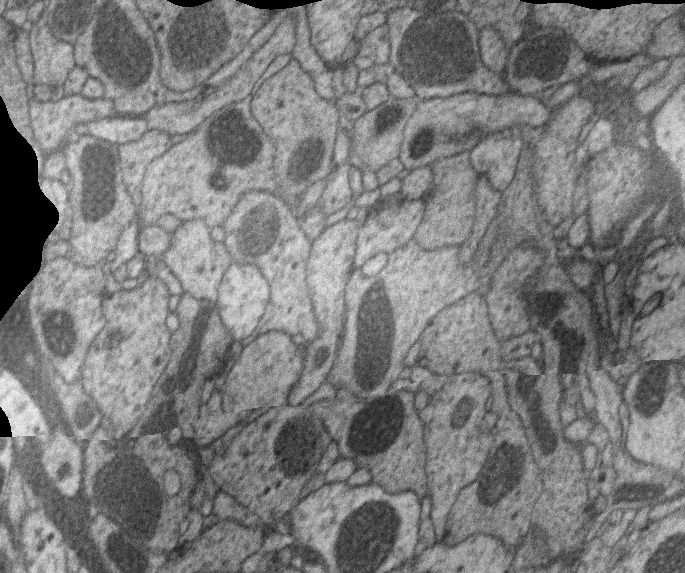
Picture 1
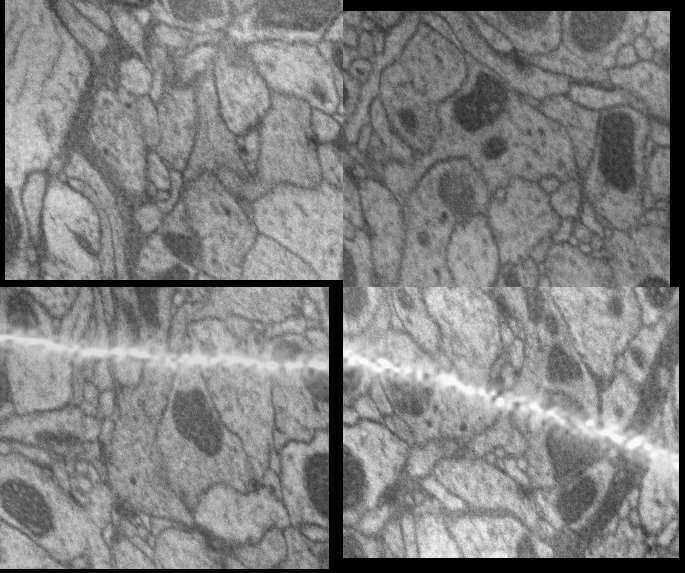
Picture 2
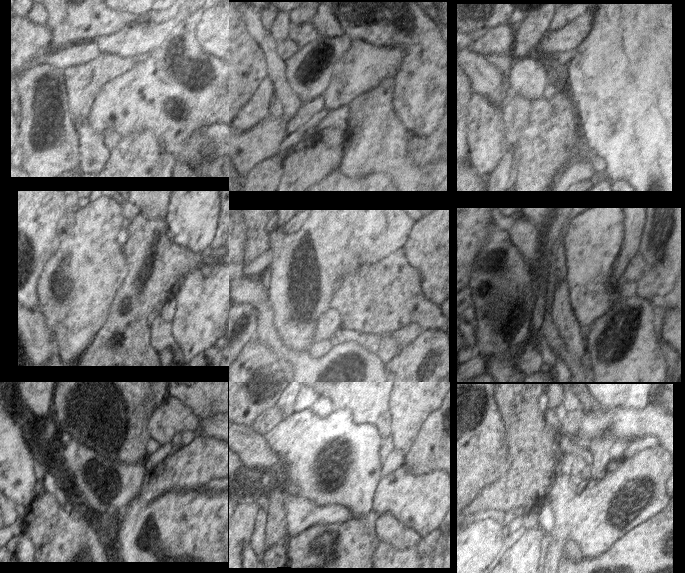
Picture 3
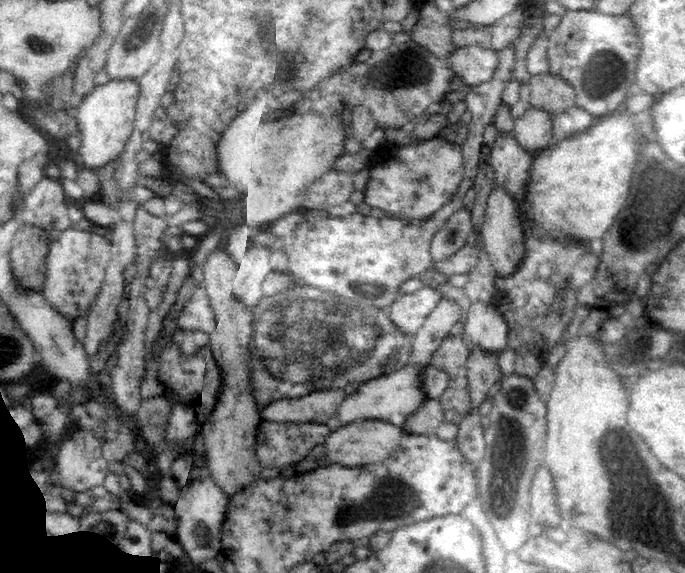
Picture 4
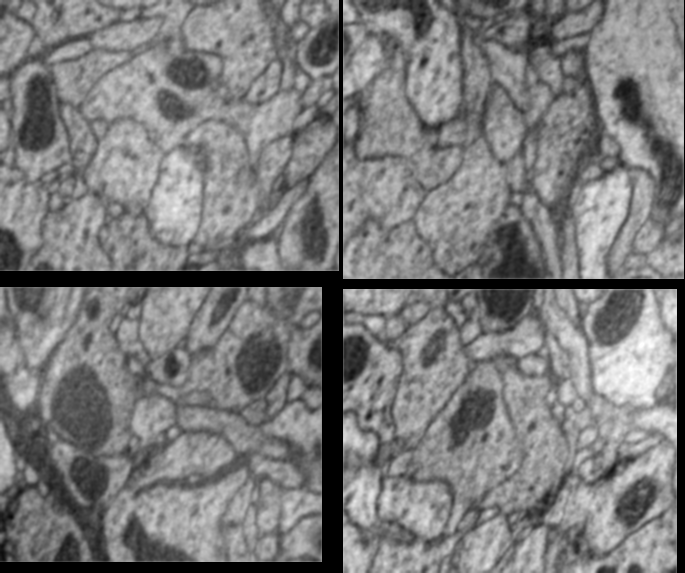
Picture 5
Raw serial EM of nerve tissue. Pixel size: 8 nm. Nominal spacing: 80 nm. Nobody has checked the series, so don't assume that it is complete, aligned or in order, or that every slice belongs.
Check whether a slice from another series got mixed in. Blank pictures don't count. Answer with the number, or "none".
4

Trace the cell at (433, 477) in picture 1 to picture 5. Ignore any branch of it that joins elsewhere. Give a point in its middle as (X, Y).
(422, 389)

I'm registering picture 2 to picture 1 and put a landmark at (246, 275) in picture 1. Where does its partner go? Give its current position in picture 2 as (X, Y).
(474, 241)

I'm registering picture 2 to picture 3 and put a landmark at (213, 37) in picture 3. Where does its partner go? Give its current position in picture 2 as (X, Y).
(447, 74)

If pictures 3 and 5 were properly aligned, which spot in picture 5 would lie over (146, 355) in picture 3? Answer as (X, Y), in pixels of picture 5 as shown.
(107, 360)

